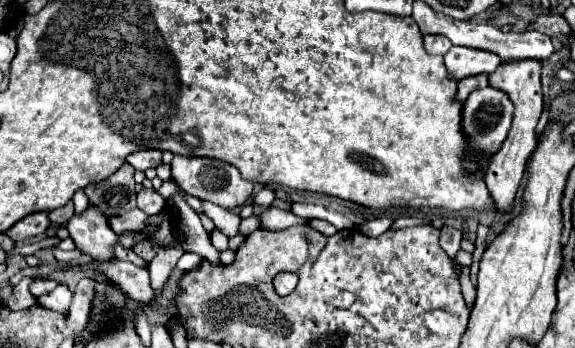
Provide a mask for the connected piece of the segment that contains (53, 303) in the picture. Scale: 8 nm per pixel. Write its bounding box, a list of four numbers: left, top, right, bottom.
[43,285,71,315]

